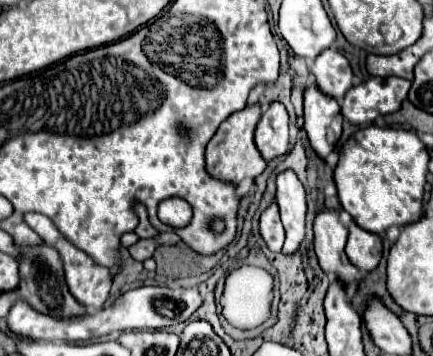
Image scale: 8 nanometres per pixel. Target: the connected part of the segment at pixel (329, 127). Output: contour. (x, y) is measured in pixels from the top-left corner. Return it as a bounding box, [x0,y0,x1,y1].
[304,85,342,161]

